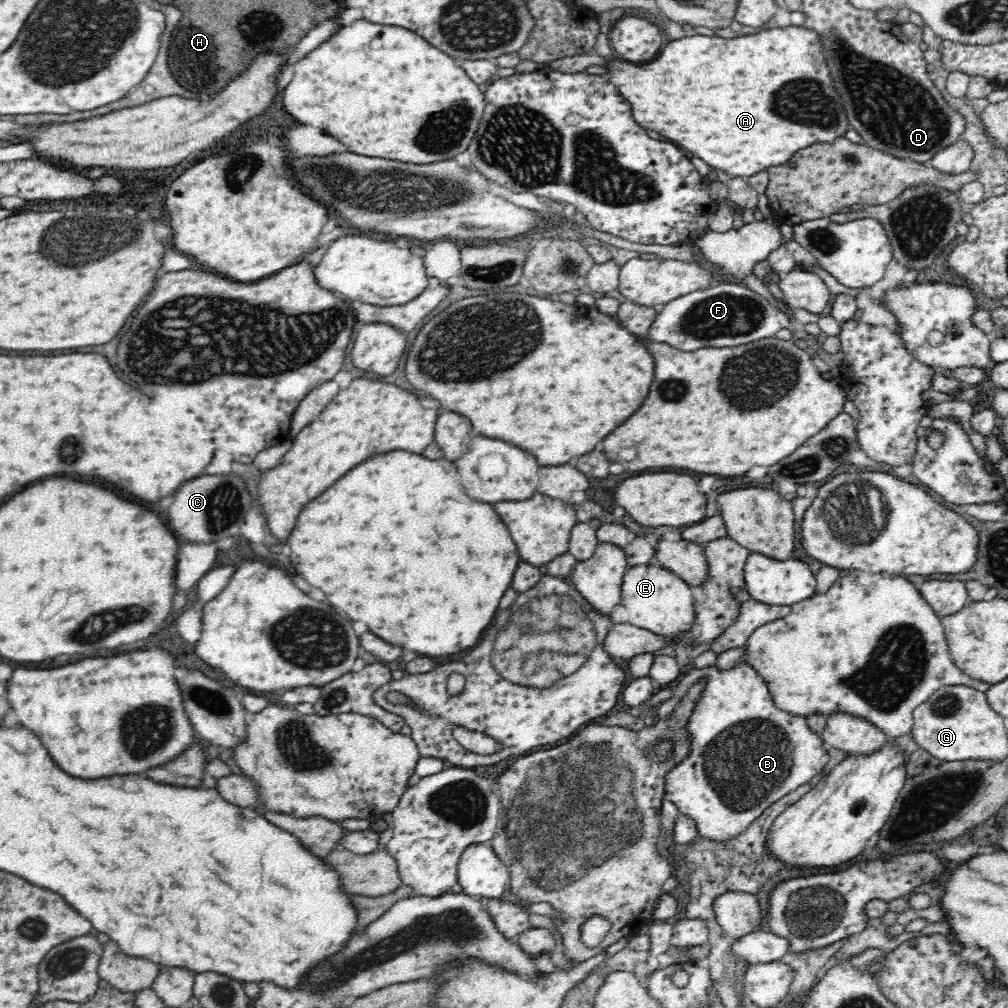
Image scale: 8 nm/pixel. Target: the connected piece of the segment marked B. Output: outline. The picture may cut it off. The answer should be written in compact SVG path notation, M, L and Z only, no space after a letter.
M741 658L726 670L722 670L716 662L680 676L678 683L670 688L670 698L658 706L656 720L669 719L688 688L702 676L707 678L707 683L689 718L691 753L672 772L666 774L663 799L672 802L682 814L694 820L698 840L730 842L744 834L766 809L822 772L829 754L823 738L810 728L806 717L791 715L777 708L766 681Z

